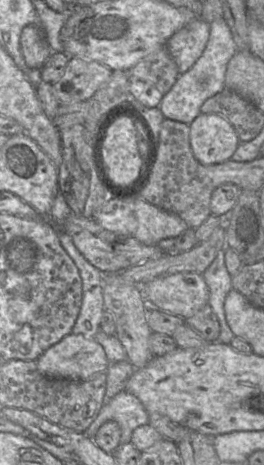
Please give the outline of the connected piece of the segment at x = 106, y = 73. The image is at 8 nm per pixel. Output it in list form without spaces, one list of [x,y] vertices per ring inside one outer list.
[[[70,57],[62,78],[53,85],[59,105],[69,105],[89,100],[106,84],[112,70],[96,61]]]

